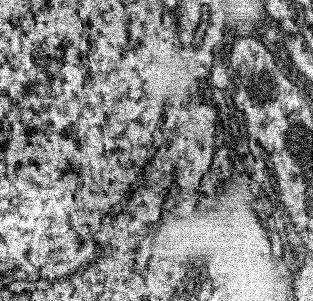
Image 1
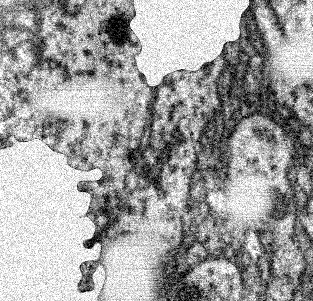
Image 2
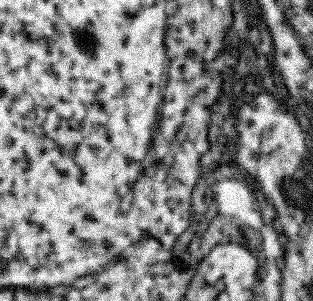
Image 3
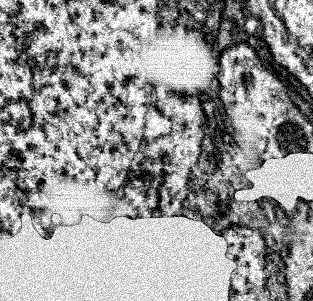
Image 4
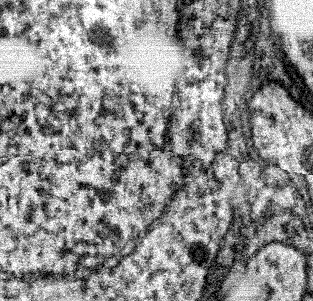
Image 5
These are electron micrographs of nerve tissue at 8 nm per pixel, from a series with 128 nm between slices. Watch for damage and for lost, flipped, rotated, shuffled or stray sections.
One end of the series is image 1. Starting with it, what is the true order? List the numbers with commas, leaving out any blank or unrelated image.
1, 4, 5, 3, 2

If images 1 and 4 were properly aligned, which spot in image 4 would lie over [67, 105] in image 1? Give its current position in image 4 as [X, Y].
[50, 75]

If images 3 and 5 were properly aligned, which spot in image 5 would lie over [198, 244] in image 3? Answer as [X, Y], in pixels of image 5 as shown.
[243, 241]

